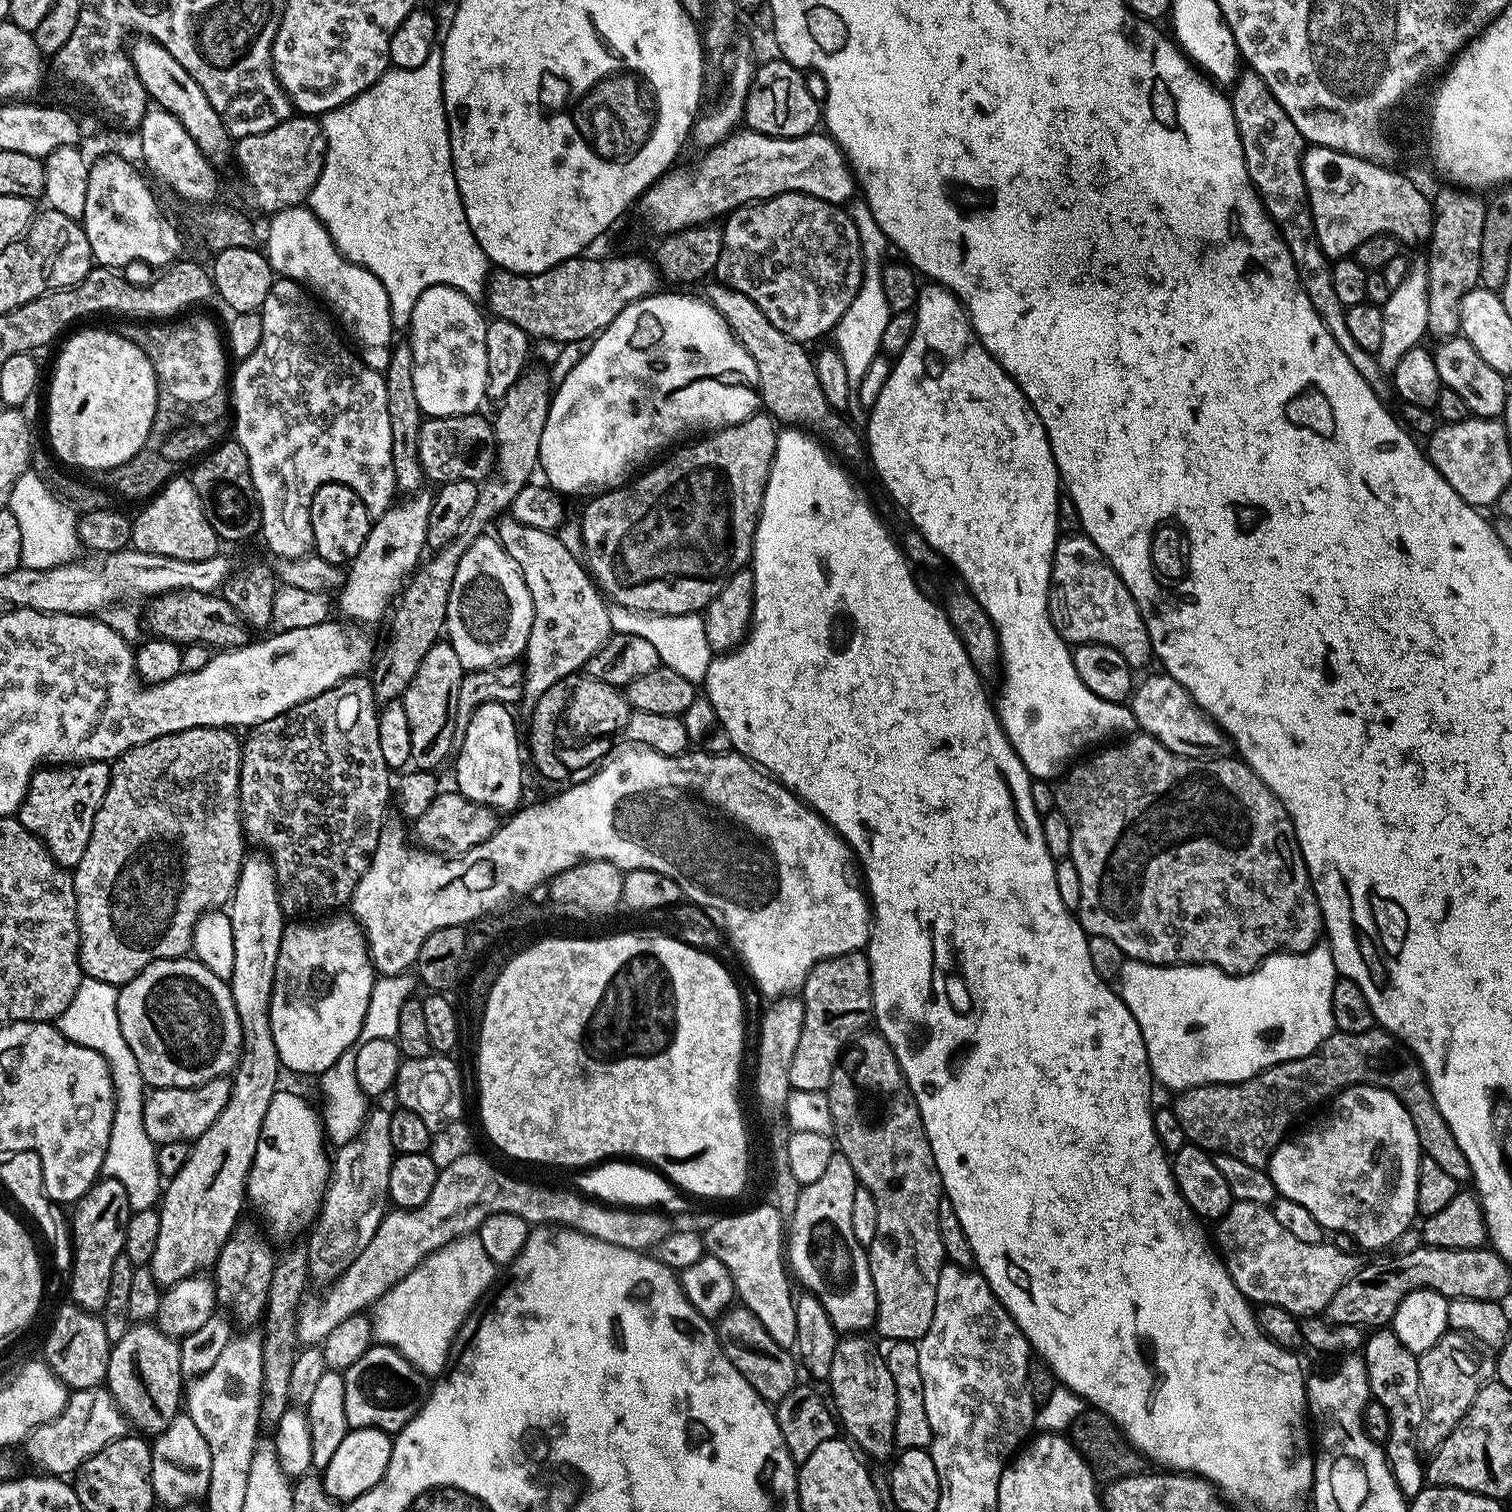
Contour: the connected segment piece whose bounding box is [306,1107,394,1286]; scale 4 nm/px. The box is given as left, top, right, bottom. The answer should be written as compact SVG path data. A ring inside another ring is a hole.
M373 1107L364 1122L364 1129L353 1140L335 1149L330 1164L328 1187L324 1201L311 1225L312 1233L306 1239L309 1254L309 1277L327 1286L342 1275L356 1261L358 1254L370 1246L378 1226L390 1208L388 1187L393 1150L390 1142L390 1118L393 1109Z

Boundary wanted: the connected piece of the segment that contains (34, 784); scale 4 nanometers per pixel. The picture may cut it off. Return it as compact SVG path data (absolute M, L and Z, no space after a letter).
M89 760L67 766L41 766L28 783L28 792L20 803L18 819L48 847L48 853L57 864L69 870L75 869L86 854L90 834L94 830L94 818L106 798L106 790L112 777L111 767L102 760Z

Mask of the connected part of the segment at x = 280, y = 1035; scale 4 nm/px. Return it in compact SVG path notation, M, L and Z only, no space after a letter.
M344 914L333 915L336 916L333 920L317 919L320 920L317 924L289 923L278 950L278 966L270 998L270 1030L274 1034L274 1046L278 1046L281 1065L287 1071L289 1068L304 1076L315 1077L334 1066L334 1062L338 1062L338 1058L342 1058L342 1054L361 1039L362 1022L370 1006L372 988L378 979L372 958L368 955L368 939L364 937L363 928L351 915L340 915Z

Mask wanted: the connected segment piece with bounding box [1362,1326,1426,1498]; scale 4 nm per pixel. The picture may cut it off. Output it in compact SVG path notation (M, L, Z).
M1384 1326L1373 1332L1376 1333L1369 1335L1362 1345L1368 1391L1371 1399L1386 1406L1386 1414L1390 1418L1390 1436L1382 1446L1384 1455L1388 1457L1394 1482L1398 1482L1405 1498L1411 1498L1426 1486L1426 1464L1418 1444L1418 1430L1424 1425L1426 1403L1424 1392L1420 1389L1418 1356L1417 1353L1406 1350L1402 1342L1398 1342L1391 1327Z

